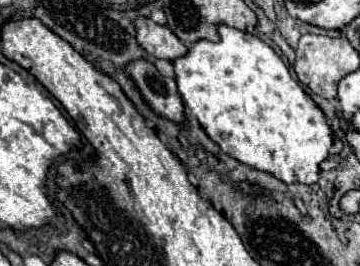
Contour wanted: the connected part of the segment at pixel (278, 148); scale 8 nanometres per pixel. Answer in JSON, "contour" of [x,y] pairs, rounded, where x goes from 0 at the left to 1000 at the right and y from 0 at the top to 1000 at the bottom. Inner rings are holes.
{"contour":[[[611,90],[606,120],[611,158],[556,150],[517,211],[483,226],[494,346],[511,368],[522,414],[544,436],[578,519],[661,609],[728,647],[750,647],[794,692],[878,692],[889,669],[889,609],[917,586],[928,534],[928,489],[911,466],[900,421],[839,338],[833,308],[811,293],[800,248],[739,158],[628,90]]]}

